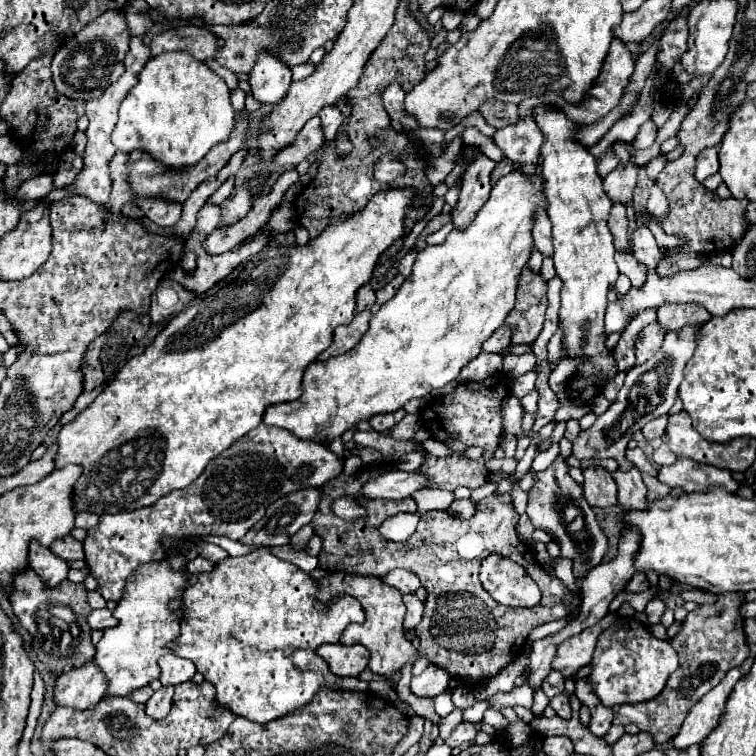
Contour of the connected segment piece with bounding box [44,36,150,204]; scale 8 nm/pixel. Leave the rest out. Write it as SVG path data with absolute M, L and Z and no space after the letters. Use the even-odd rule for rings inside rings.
M136 36L132 38L130 42L130 50L124 58L124 74L108 88L102 90L102 94L98 98L90 98L86 102L86 116L90 120L90 126L86 130L86 136L88 136L88 146L86 146L86 152L84 152L84 168L80 172L80 176L74 180L74 184L66 186L66 188L60 188L60 190L52 190L45 201L56 202L56 200L62 200L64 196L70 196L70 194L82 194L90 200L94 200L96 204L104 204L110 196L110 190L112 190L112 180L110 180L110 174L108 174L108 168L106 164L110 162L110 158L116 154L114 150L114 144L110 142L110 132L112 128L116 126L116 120L118 120L118 106L122 104L122 100L128 96L128 92L136 86L138 82L138 74L140 70L144 68L144 64L150 60L150 46L144 44L144 36Z

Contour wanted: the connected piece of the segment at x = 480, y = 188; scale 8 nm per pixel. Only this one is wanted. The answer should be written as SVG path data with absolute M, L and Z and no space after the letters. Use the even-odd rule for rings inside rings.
M476 154L476 160L464 172L458 204L450 212L452 224L456 230L464 230L466 226L470 226L476 212L484 206L484 202L492 190L490 172L494 170L494 164L496 162L486 158L484 154Z

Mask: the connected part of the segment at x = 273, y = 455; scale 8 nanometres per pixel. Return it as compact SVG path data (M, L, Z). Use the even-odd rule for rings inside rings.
M260 424L236 440L226 454L214 458L214 462L206 466L206 474L202 474L194 486L176 490L154 502L154 506L136 512L120 512L114 516L102 514L100 522L88 530L88 536L82 542L88 570L100 582L100 594L106 600L118 602L130 574L144 564L164 560L164 538L192 540L196 536L214 534L240 540L262 518L278 494L284 496L298 488L324 486L340 472L342 460L326 446L302 442L288 430Z

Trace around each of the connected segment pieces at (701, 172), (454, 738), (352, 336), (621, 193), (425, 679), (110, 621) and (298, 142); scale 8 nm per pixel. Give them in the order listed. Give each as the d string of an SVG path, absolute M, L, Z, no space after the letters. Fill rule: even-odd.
M706 148L696 162L696 172L694 176L698 178L698 182L704 182L706 178L710 178L712 174L716 174L720 170L720 162L718 162L718 148Z
M462 722L452 734L450 734L450 738L446 740L446 744L450 746L450 748L456 748L456 746L460 746L462 742L472 742L474 738L476 738L476 734L478 734L478 728L476 728L478 724L474 724L474 722Z
M362 310L354 316L354 320L344 326L334 330L334 340L330 344L328 350L324 350L318 360L326 360L330 356L338 356L338 354L346 354L350 348L354 348L358 344L358 340L364 336L364 332L368 330L368 320L370 320L370 310Z
M634 162L628 164L618 164L616 170L612 170L606 178L604 178L604 190L608 194L608 198L612 202L622 202L622 204L630 204L632 202L632 192L636 186L636 178L638 178L638 168Z
M428 666L420 676L412 678L410 690L412 690L412 694L416 694L420 698L424 698L424 696L434 698L448 688L448 680L450 680L450 674L446 674L446 670L438 670L436 666Z
M100 608L100 610L92 610L92 614L88 616L88 624L90 628L98 628L98 630L104 630L104 628L110 628L114 626L118 620L112 616L112 612L108 608Z
M314 116L300 130L294 144L290 144L282 154L278 154L276 164L278 166L296 166L302 160L306 160L310 154L314 154L324 142L326 142L326 138L324 138L324 132L320 126L320 116Z

